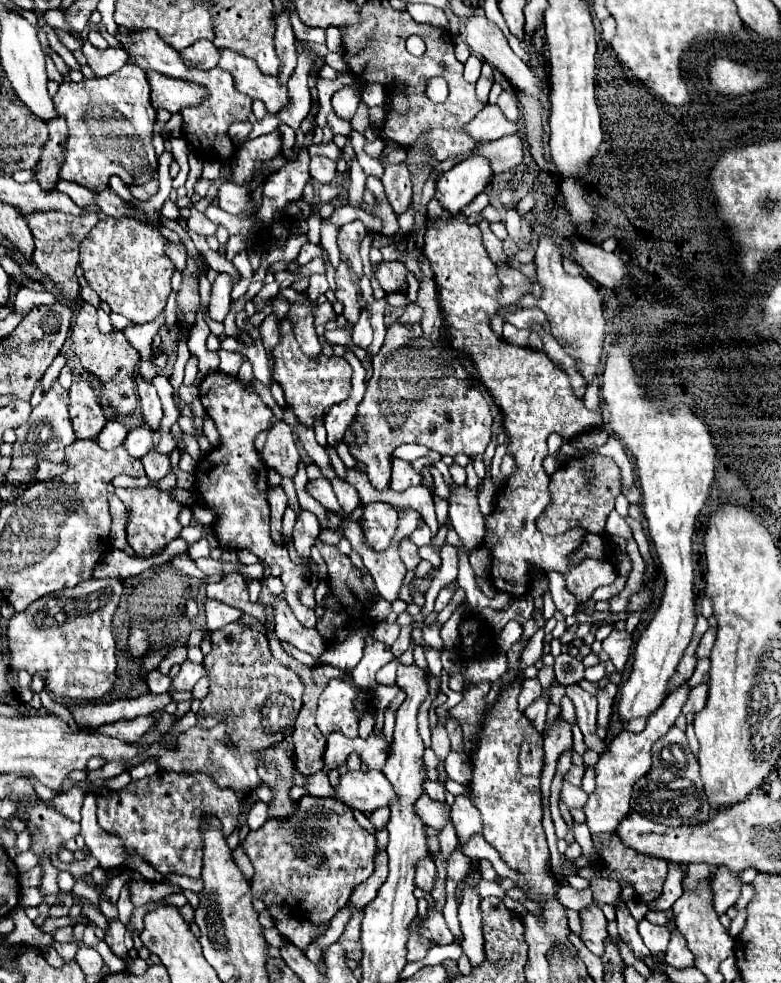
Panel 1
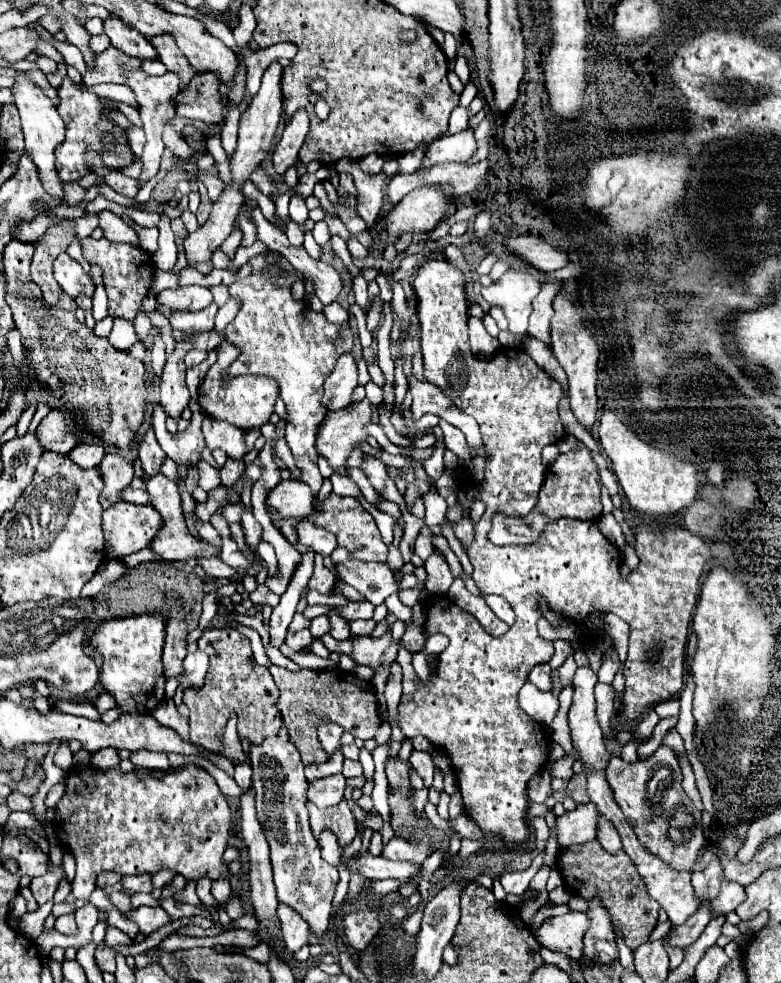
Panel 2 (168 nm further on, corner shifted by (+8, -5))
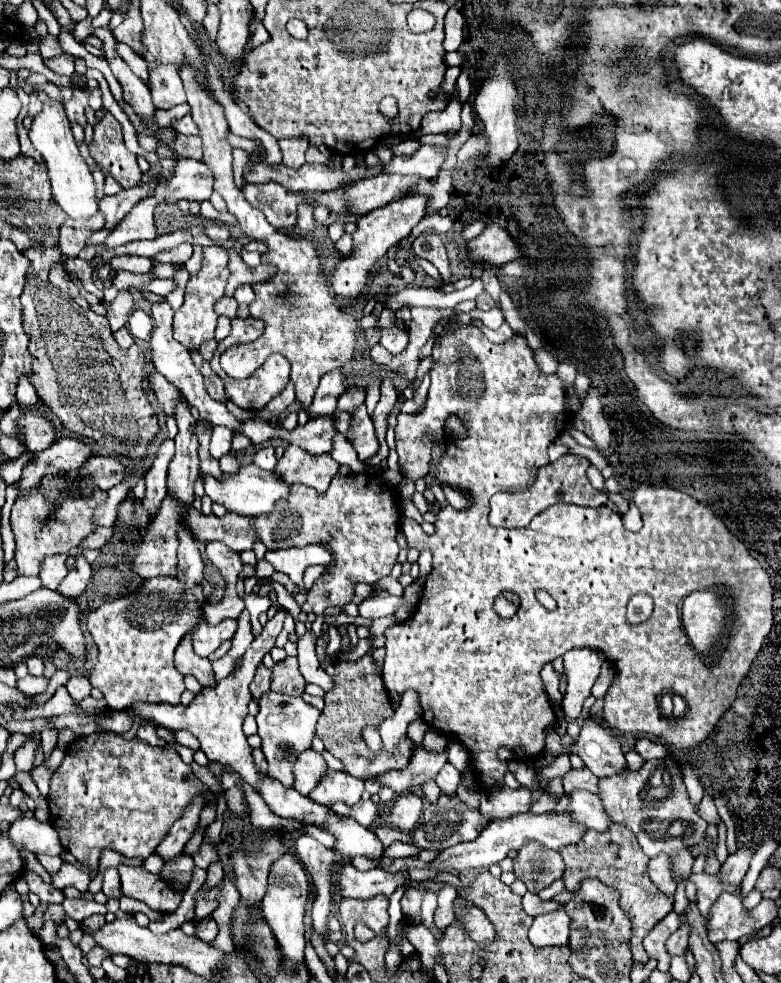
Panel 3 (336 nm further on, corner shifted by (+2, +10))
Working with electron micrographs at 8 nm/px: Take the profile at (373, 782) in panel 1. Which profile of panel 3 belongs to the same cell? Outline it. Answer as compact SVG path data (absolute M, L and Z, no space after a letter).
M315 750L301 752L301 756L297 758L297 764L293 766L297 792L307 796L311 790L317 788L321 778L327 776L327 770L329 770L329 766L319 752L315 752Z

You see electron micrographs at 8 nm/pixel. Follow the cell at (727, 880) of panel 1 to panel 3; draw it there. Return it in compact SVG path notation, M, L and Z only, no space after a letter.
M681 918L681 926L677 932L673 932L667 940L667 948L669 948L669 954L679 954L683 956L687 952L687 938L691 934L691 926L687 922L687 918Z

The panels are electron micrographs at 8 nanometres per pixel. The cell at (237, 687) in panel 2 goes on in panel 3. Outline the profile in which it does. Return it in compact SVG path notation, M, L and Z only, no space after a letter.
M259 664L259 666L257 666L255 678L253 678L253 684L251 684L253 700L259 700L265 692L271 690L271 674L273 674L273 670L267 668L265 664Z

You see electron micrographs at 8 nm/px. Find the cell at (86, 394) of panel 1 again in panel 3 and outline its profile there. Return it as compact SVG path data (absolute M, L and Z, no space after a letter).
M27 412L17 420L17 426L23 428L27 448L31 452L41 452L43 448L49 448L57 440L57 428L41 414Z

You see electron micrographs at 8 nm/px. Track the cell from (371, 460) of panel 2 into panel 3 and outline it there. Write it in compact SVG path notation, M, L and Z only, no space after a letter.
M361 406L351 416L353 416L353 424L351 424L351 430L349 430L347 438L355 446L355 450L359 454L359 460L373 458L379 452L379 442L377 442L373 420L369 418L365 406Z

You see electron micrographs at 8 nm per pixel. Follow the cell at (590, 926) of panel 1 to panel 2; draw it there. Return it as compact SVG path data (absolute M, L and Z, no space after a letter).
M569 911L561 917L545 921L535 931L535 939L541 947L557 953L565 953L571 959L583 955L583 931L587 931L587 915L579 911Z

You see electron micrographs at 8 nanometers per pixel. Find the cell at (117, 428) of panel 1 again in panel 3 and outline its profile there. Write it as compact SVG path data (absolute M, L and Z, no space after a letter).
M59 438L51 448L37 452L37 460L25 466L19 492L33 488L45 474L55 476L79 470L91 454L93 454L91 444L79 438Z

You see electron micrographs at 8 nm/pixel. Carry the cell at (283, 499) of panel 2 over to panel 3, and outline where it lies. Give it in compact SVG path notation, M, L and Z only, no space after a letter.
M243 464L241 470L235 476L225 474L225 480L215 480L213 476L203 476L205 480L205 494L213 500L223 504L229 512L237 512L243 516L259 516L259 514L267 514L273 510L273 506L279 500L287 500L289 498L289 484L277 476L273 470L261 470L255 464Z

